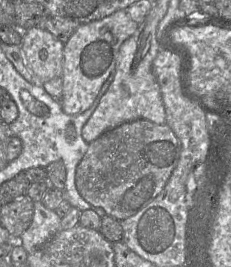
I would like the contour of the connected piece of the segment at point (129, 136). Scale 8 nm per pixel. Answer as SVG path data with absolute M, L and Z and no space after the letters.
M145 119L124 123L88 144L76 168L76 188L86 202L122 221L159 195L178 164L180 152L180 141L168 125Z

